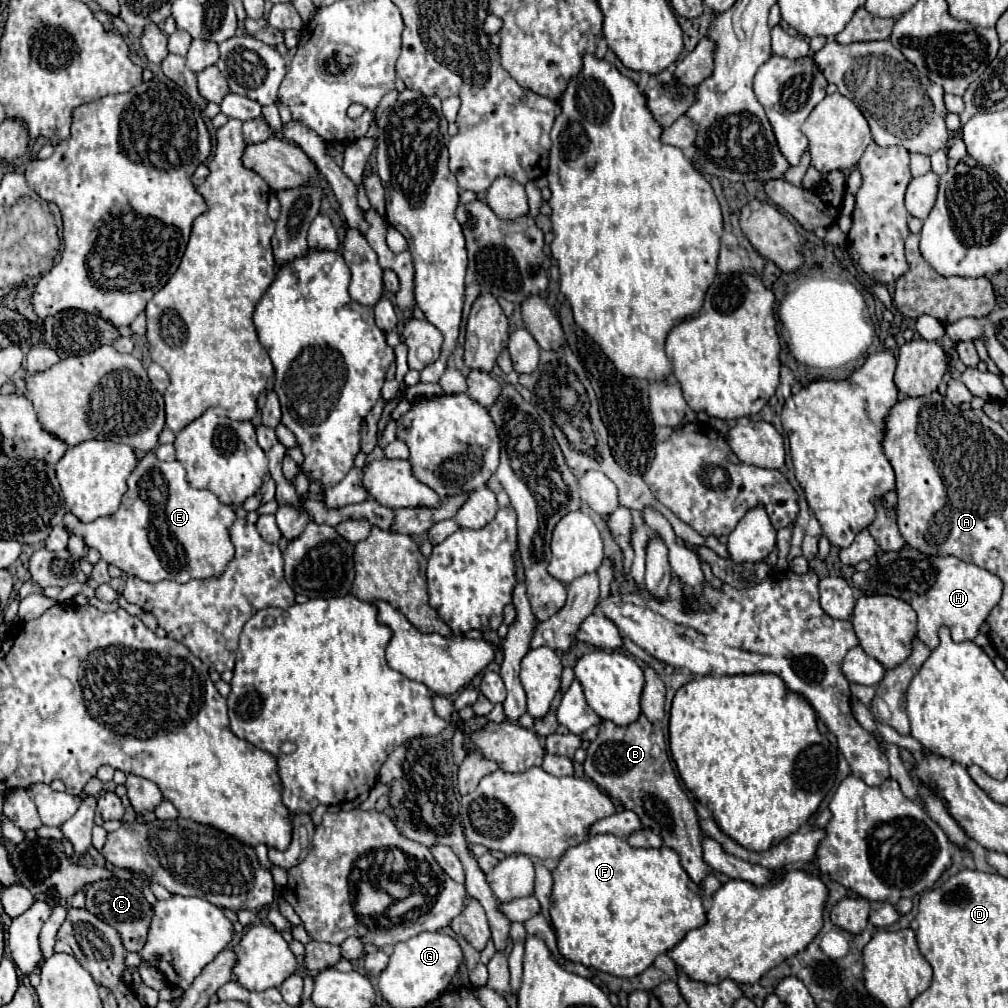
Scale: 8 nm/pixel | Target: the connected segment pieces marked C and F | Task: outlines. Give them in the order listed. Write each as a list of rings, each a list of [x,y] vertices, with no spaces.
[[[103,879],[103,881],[91,883],[85,889],[85,895],[87,895],[85,909],[89,913],[93,913],[95,917],[99,917],[103,923],[117,929],[117,933],[121,937],[121,943],[127,951],[141,951],[141,947],[145,945],[145,939],[147,939],[147,929],[149,929],[151,915],[153,915],[151,905],[143,897],[141,889],[137,885],[133,885],[131,881]]]
[[[591,835],[587,841],[571,847],[565,851],[565,855],[559,859],[559,865],[553,869],[553,895],[551,895],[551,919],[553,919],[553,925],[555,925],[555,931],[557,931],[557,947],[559,947],[559,953],[569,959],[569,961],[577,961],[577,963],[583,963],[585,967],[593,967],[593,969],[599,969],[599,971],[605,971],[605,973],[611,973],[611,975],[617,975],[617,977],[635,977],[639,973],[643,973],[649,965],[653,965],[655,957],[661,955],[661,953],[667,953],[669,949],[673,949],[691,929],[697,929],[701,927],[703,923],[707,923],[707,917],[705,917],[705,909],[703,909],[703,895],[699,895],[699,885],[695,885],[691,881],[691,877],[685,873],[685,869],[681,867],[679,863],[679,855],[677,851],[673,851],[671,847],[659,847],[659,849],[635,849],[635,847],[629,847],[629,843],[621,837],[615,837],[615,835]]]

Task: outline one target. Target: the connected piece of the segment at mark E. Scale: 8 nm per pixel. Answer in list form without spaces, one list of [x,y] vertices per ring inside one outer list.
[[[153,451],[139,459],[127,485],[129,491],[121,499],[117,513],[91,523],[81,523],[73,519],[73,513],[65,513],[65,529],[83,537],[85,545],[97,549],[103,561],[143,581],[173,579],[187,583],[189,579],[207,579],[223,573],[235,553],[229,537],[229,527],[237,519],[233,507],[223,505],[207,489],[193,489],[179,461],[159,461]]]

